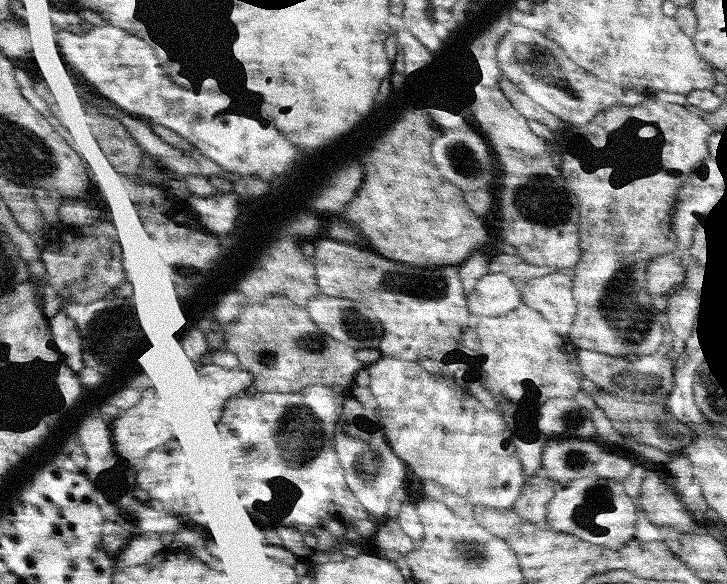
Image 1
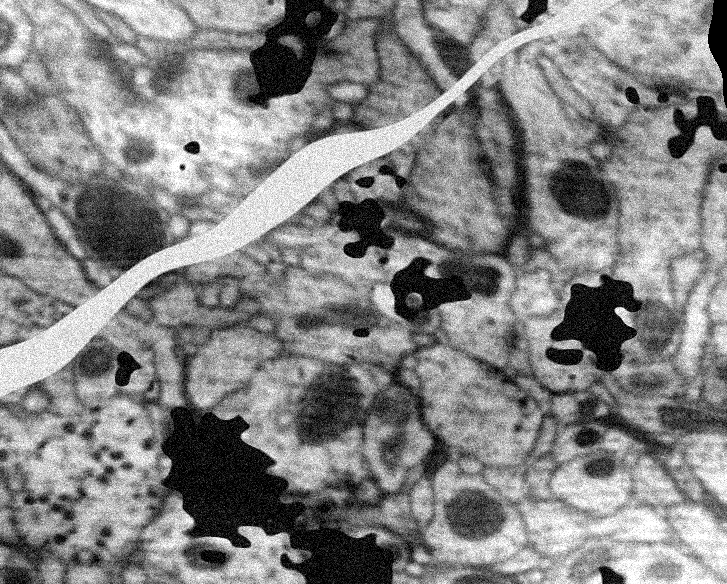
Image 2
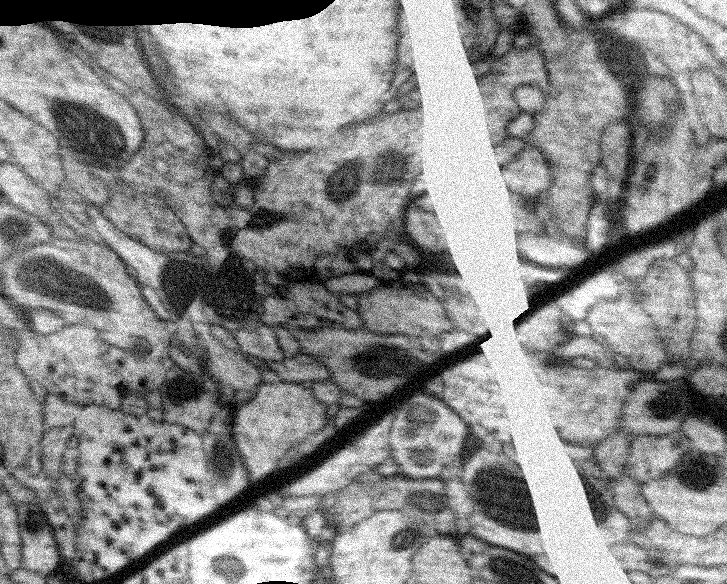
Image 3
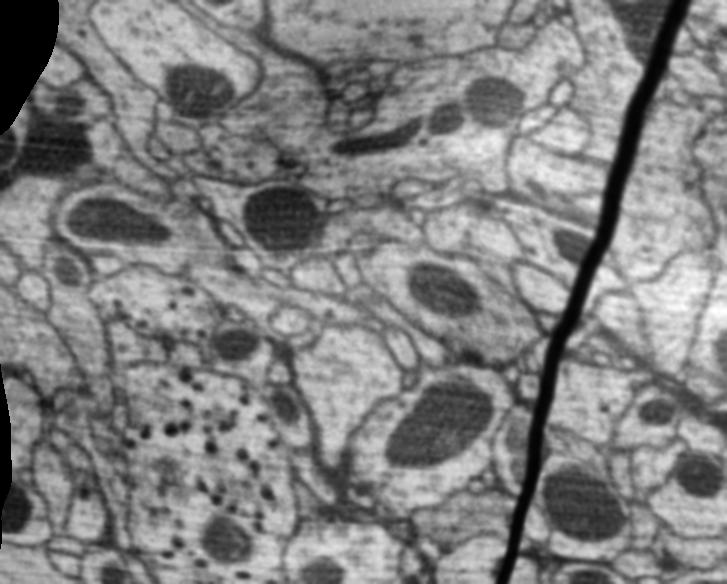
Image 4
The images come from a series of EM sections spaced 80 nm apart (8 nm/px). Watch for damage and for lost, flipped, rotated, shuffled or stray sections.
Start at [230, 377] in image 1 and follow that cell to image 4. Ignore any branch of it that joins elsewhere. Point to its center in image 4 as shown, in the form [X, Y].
[348, 372]

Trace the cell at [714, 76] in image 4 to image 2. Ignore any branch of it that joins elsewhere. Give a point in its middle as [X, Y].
[560, 86]

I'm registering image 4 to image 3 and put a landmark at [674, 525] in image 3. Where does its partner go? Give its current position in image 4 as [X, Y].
[680, 528]

